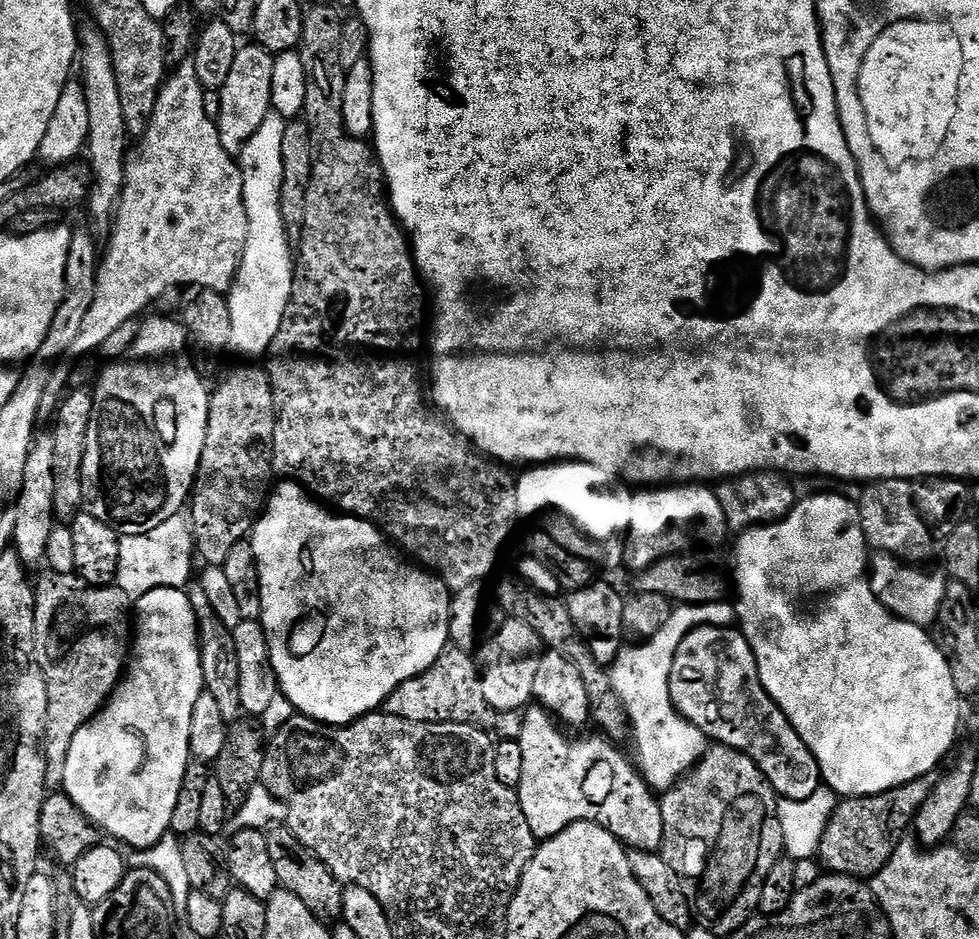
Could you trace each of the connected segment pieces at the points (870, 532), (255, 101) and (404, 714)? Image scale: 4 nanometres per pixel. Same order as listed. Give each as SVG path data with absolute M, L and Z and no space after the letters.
M878 480L865 487L858 502L859 525L864 529L864 537L869 545L881 553L900 562L924 562L932 552L934 537L922 522L916 504L912 500L912 484L906 480Z
M255 42L237 47L234 66L226 82L218 89L221 98L221 114L218 119L220 141L225 150L234 158L254 138L258 126L268 117L274 108L274 81L276 78L277 57Z
M455 646L449 647L422 674L402 682L394 694L384 701L382 708L389 716L397 716L406 722L419 724L472 724L476 728L492 730L498 722L499 712L486 702L482 690L480 669L467 651Z

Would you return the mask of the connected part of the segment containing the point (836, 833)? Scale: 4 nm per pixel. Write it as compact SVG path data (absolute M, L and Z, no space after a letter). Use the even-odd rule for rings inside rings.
M931 775L920 777L904 784L901 788L892 788L877 796L858 796L844 798L837 803L834 814L826 826L826 834L820 843L818 860L825 864L829 873L838 876L871 878L876 876L890 862L896 849L896 843L884 842L884 834L902 838L902 834L913 823L920 811L922 802L932 792L934 780Z

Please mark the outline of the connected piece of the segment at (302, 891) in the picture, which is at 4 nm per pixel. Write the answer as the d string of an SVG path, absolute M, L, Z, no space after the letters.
M286 826L273 827L267 833L270 859L274 862L274 871L280 879L280 888L294 894L314 918L325 922L336 922L344 915L345 885L334 878L334 874Z

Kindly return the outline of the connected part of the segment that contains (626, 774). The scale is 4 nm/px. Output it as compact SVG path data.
M539 706L529 707L523 713L523 718L519 738L522 746L522 782L518 795L522 814L526 814L526 822L530 822L530 830L536 835L537 841L546 841L572 824L588 820L592 824L603 826L629 849L638 852L661 851L663 842L661 801L657 793L649 788L637 765L631 759L628 761L616 749L619 747L615 743L599 738L600 740L584 740L581 744L571 744L560 733L561 725Z

